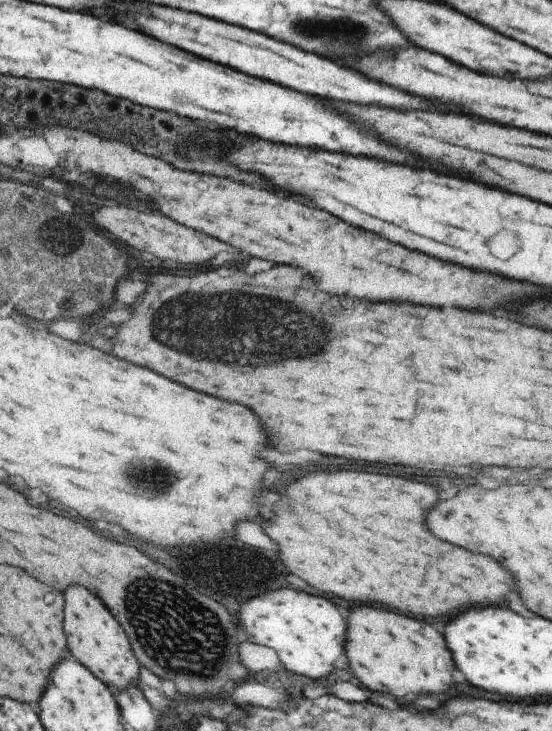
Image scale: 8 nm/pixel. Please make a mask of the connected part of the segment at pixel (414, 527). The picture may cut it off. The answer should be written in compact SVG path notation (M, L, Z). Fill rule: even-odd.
M311 472L295 484L289 484L281 498L283 500L273 506L275 518L271 518L269 526L263 530L279 546L279 560L283 560L283 566L287 566L291 574L305 580L319 594L323 590L327 596L333 594L335 598L353 604L379 604L415 618L421 612L423 618L445 620L473 604L493 606L505 600L507 594L515 594L515 582L511 574L493 558L451 546L425 528L425 516L429 508L439 502L437 490L433 486L379 472ZM285 504L289 504L291 510L287 510ZM419 566L423 572L421 582Z

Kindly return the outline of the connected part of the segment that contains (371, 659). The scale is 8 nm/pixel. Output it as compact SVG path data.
M357 606L349 612L345 656L351 672L365 688L395 698L405 698L407 694L445 694L457 682L455 664L437 630L379 608Z

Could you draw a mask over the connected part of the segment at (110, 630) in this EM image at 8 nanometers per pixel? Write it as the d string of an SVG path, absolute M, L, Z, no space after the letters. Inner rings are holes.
M69 586L63 592L63 634L67 654L107 686L111 693L123 692L127 686L137 685L140 662L133 656L131 645L121 625L106 606L81 586Z

